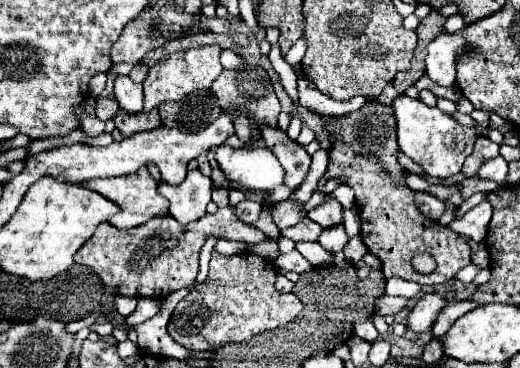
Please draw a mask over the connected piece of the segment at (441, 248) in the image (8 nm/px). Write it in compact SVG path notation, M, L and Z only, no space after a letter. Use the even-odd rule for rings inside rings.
M368 99L358 111L348 113L348 115L340 115L340 117L326 117L324 119L324 129L330 133L332 145L328 149L328 171L326 171L326 179L342 179L346 185L350 185L354 189L356 195L356 203L360 205L360 237L364 241L364 245L368 247L368 251L372 255L376 255L382 261L382 271L384 275L390 277L400 277L406 281L416 281L420 285L440 285L450 281L456 271L460 271L462 267L470 265L470 247L468 241L460 235L456 235L450 227L444 227L440 223L430 221L428 217L424 217L416 203L414 203L414 191L410 187L406 187L406 171L402 169L402 165L398 163L398 141L396 141L396 117L394 117L394 109L390 105L382 105L374 99ZM418 253L430 253L436 259L436 271L430 275L420 275L412 269L410 261L414 255Z

